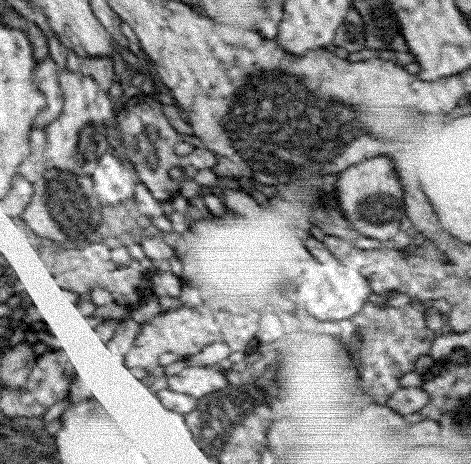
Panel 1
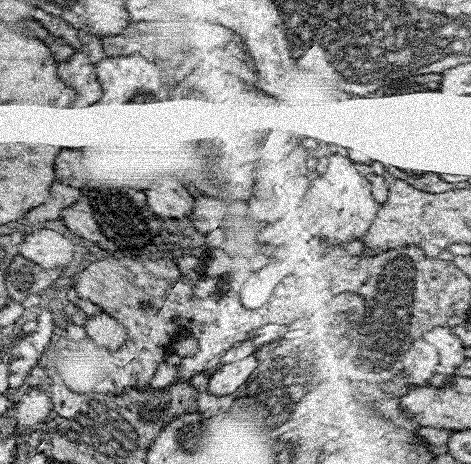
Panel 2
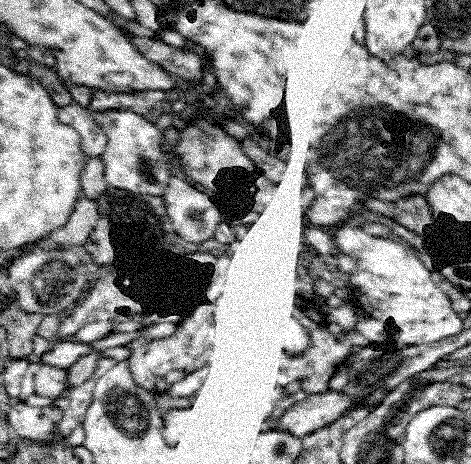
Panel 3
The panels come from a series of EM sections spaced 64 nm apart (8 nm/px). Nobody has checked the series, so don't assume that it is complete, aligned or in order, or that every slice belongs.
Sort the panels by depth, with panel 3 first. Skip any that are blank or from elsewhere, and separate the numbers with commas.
3, 1, 2

